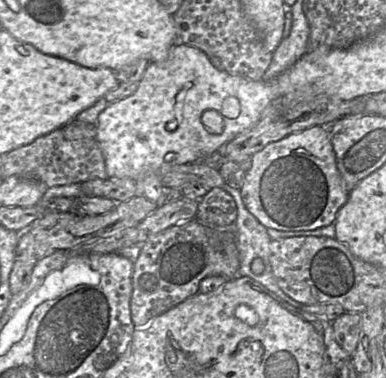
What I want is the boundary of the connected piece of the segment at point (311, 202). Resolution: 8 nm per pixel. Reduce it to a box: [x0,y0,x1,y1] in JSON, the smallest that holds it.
[240,126,349,231]

